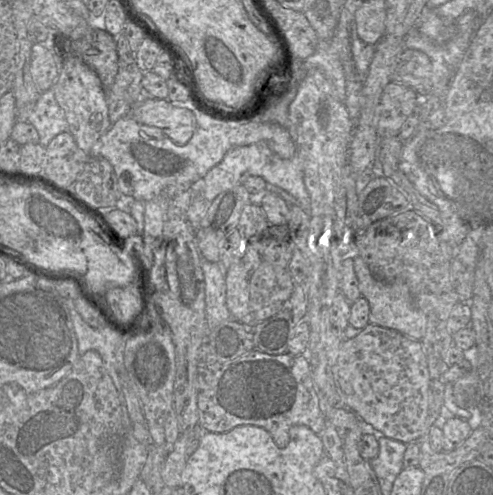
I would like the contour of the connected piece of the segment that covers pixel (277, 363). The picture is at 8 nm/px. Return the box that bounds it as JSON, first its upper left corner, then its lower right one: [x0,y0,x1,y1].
[197,341,329,447]

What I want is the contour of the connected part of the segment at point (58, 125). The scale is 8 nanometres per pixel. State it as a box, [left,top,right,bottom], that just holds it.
[27,89,68,147]

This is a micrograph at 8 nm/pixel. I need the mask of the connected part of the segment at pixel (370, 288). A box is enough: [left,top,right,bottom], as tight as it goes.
[354,256,427,341]

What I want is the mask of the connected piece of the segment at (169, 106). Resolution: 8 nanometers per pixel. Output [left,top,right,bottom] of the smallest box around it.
[131,99,198,145]

